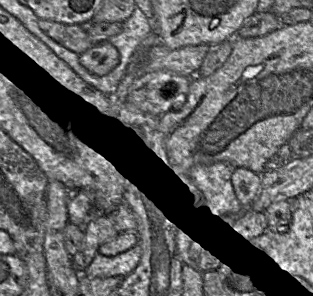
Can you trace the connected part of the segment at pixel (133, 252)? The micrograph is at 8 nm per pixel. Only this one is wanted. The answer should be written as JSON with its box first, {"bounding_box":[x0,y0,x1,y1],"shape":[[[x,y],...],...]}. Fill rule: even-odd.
{"bounding_box":[83,243,142,279],"shape":[[[139,243],[131,249],[112,257],[97,253],[85,269],[83,276],[88,279],[105,279],[116,276],[125,278],[137,267],[141,255],[142,246]]]}

